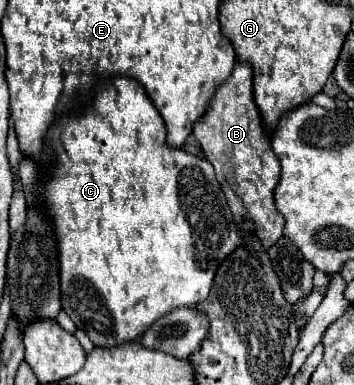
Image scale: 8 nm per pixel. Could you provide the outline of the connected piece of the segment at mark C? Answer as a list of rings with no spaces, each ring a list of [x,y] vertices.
[[[112,77],[110,81],[98,83],[94,89],[94,101],[90,105],[78,109],[78,113],[66,115],[62,119],[62,127],[60,127],[60,123],[50,127],[46,143],[54,145],[56,157],[58,157],[58,163],[52,169],[52,173],[42,175],[34,161],[30,161],[26,157],[20,159],[20,177],[24,183],[26,199],[28,201],[44,199],[44,211],[48,217],[52,217],[52,221],[56,225],[56,239],[58,239],[58,251],[60,251],[62,309],[70,315],[70,319],[76,323],[78,329],[88,333],[88,337],[92,339],[92,343],[96,347],[108,347],[108,349],[140,339],[154,321],[158,321],[160,317],[168,315],[170,311],[174,311],[178,307],[194,307],[194,305],[202,303],[210,293],[210,287],[212,287],[212,281],[214,281],[214,275],[216,275],[216,269],[220,267],[220,263],[234,249],[238,249],[242,245],[238,225],[234,223],[234,217],[232,217],[226,197],[220,189],[220,183],[214,177],[214,169],[212,169],[210,161],[192,157],[182,149],[172,149],[166,145],[164,121],[162,121],[160,113],[156,111],[156,107],[152,105],[152,101],[144,93],[146,91],[136,81],[128,81],[128,77]]]

